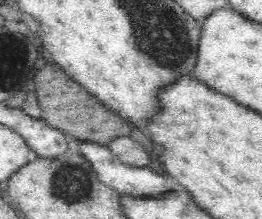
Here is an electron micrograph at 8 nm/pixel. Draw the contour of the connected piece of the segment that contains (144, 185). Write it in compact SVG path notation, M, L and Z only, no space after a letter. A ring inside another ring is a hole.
M79 141L79 150L81 155L85 155L85 158L89 159L93 169L97 171L99 179L103 184L115 189L120 195L132 196L137 200L141 198L148 198L148 200L161 200L167 192L173 192L175 188L179 188L179 184L174 178L171 178L167 172L158 174L155 170L147 167L136 167L123 164L117 155L111 152L111 149L107 146L101 146L93 142Z

